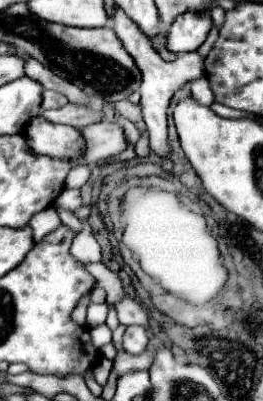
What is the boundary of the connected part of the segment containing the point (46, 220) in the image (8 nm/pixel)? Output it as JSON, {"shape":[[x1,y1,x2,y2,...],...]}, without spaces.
{"shape":[[47,207,47,209,39,211,39,213,35,213,31,217,29,225,33,227,33,233,35,233,33,239,41,241,41,237,45,237,47,233,51,233,53,229,57,229,61,225,61,219,59,219,59,215,57,215,57,211,53,207]]}

